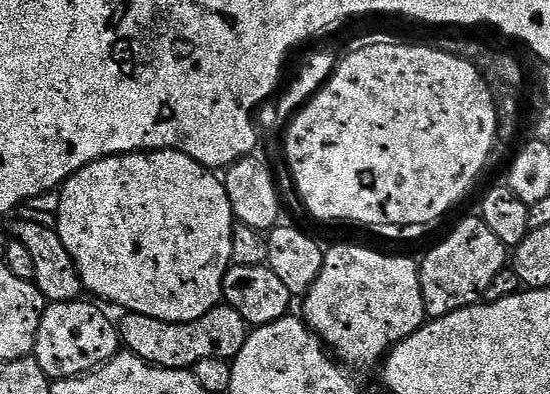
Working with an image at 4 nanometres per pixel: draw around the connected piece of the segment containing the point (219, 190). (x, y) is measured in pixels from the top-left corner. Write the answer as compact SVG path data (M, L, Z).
M178 150L114 154L75 172L60 187L60 194L55 229L75 264L82 287L88 293L90 290L94 299L102 298L97 300L164 322L199 320L222 301L223 280L233 260L231 232L235 219L224 181L209 167Z

